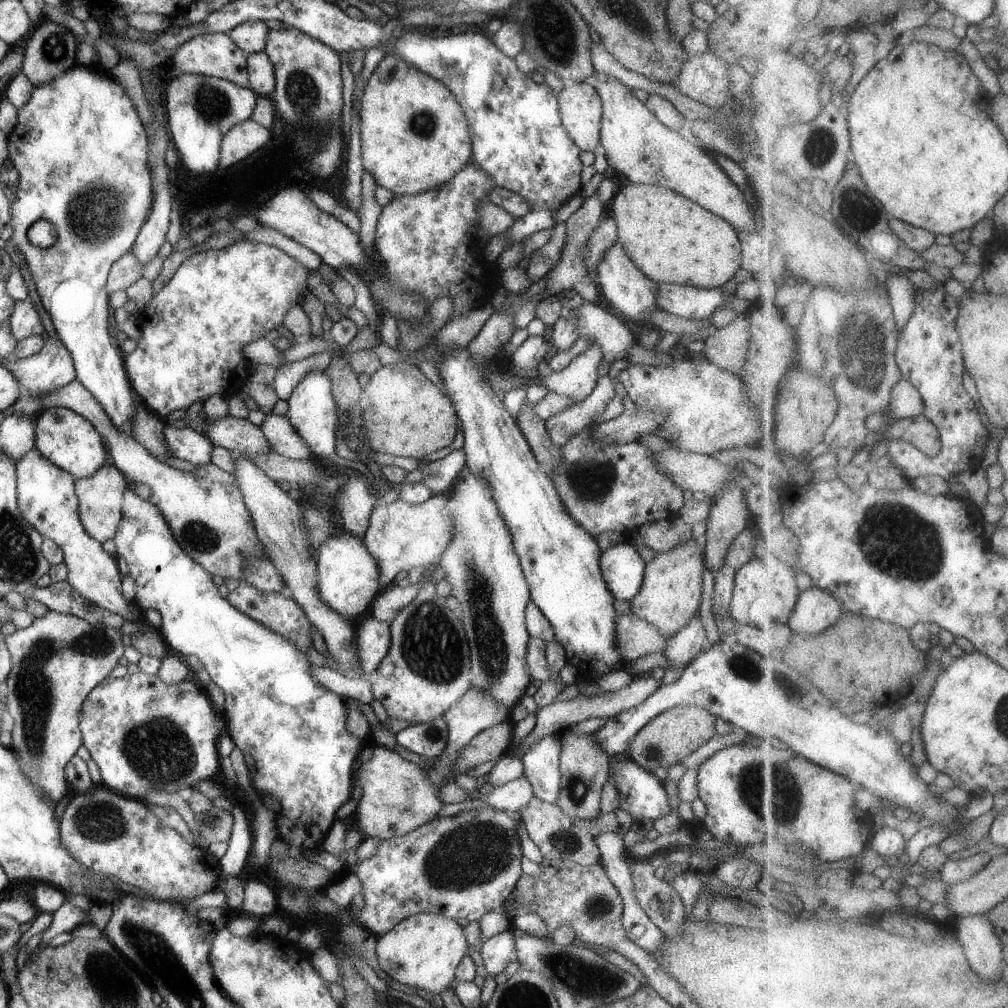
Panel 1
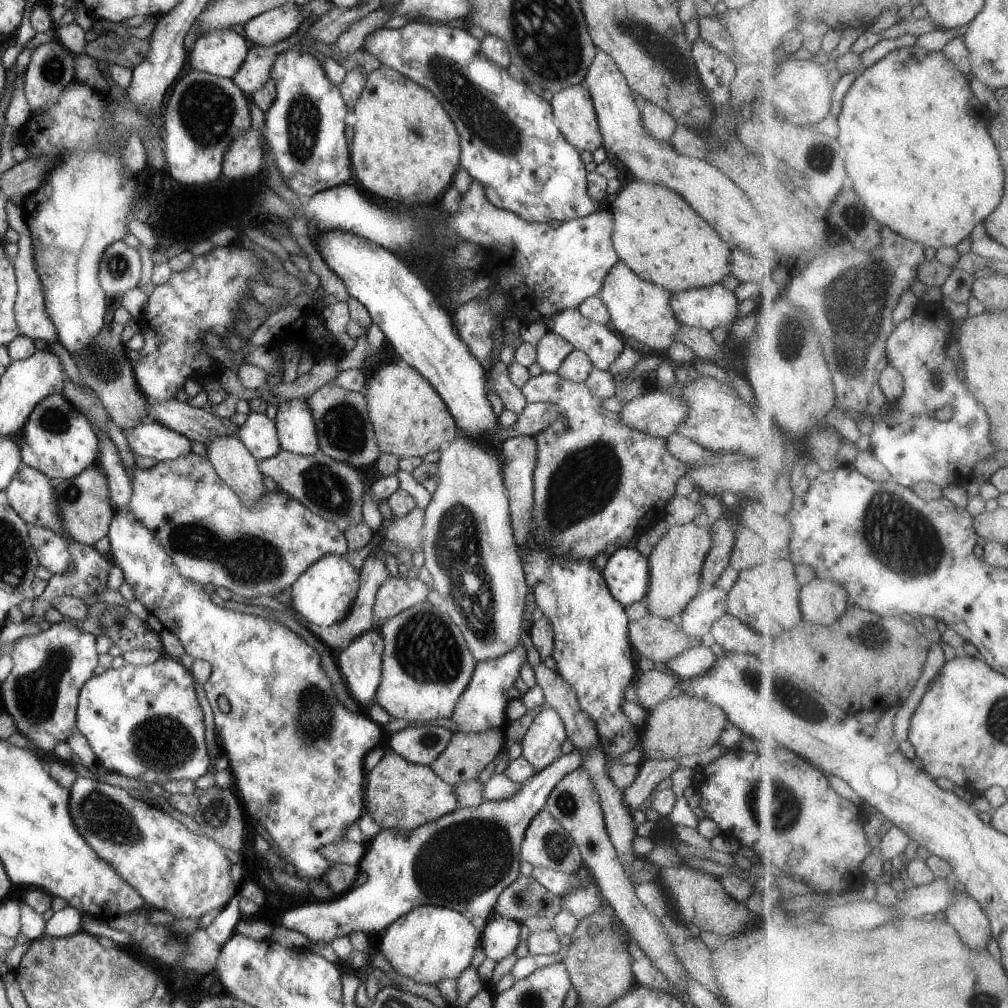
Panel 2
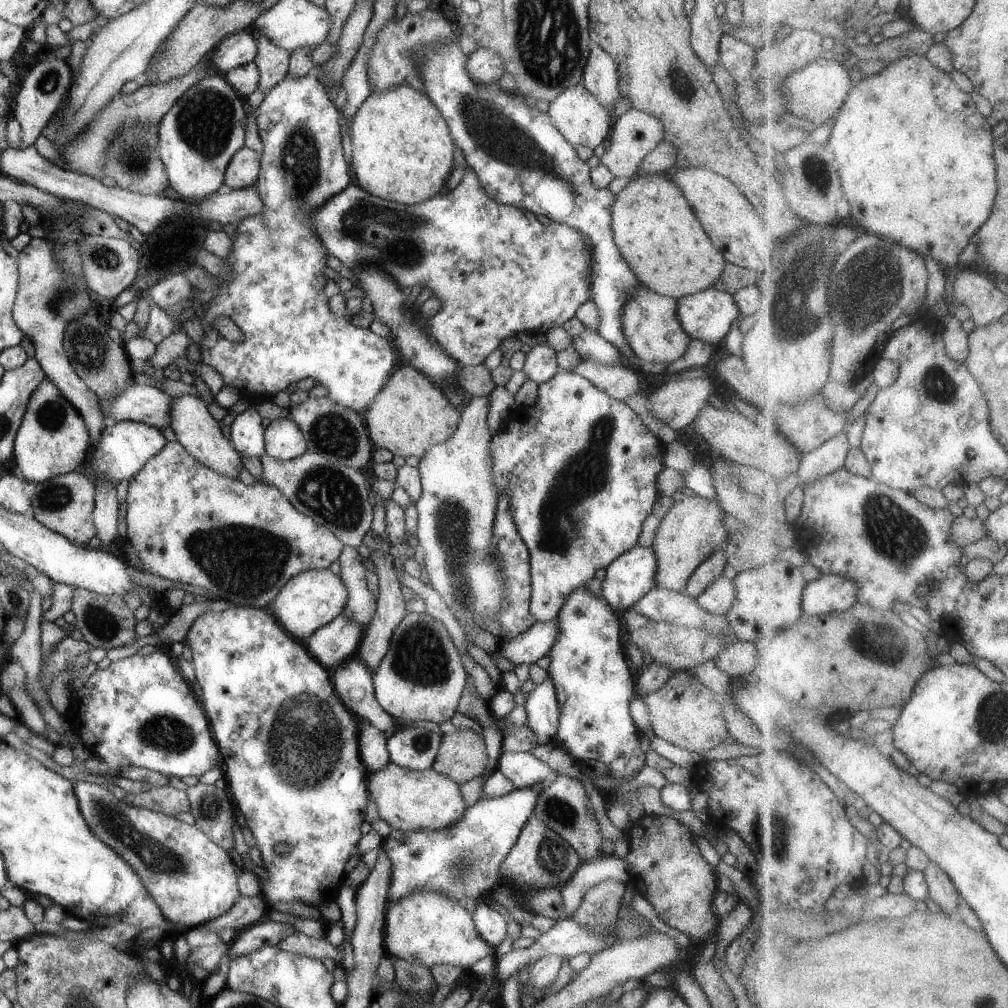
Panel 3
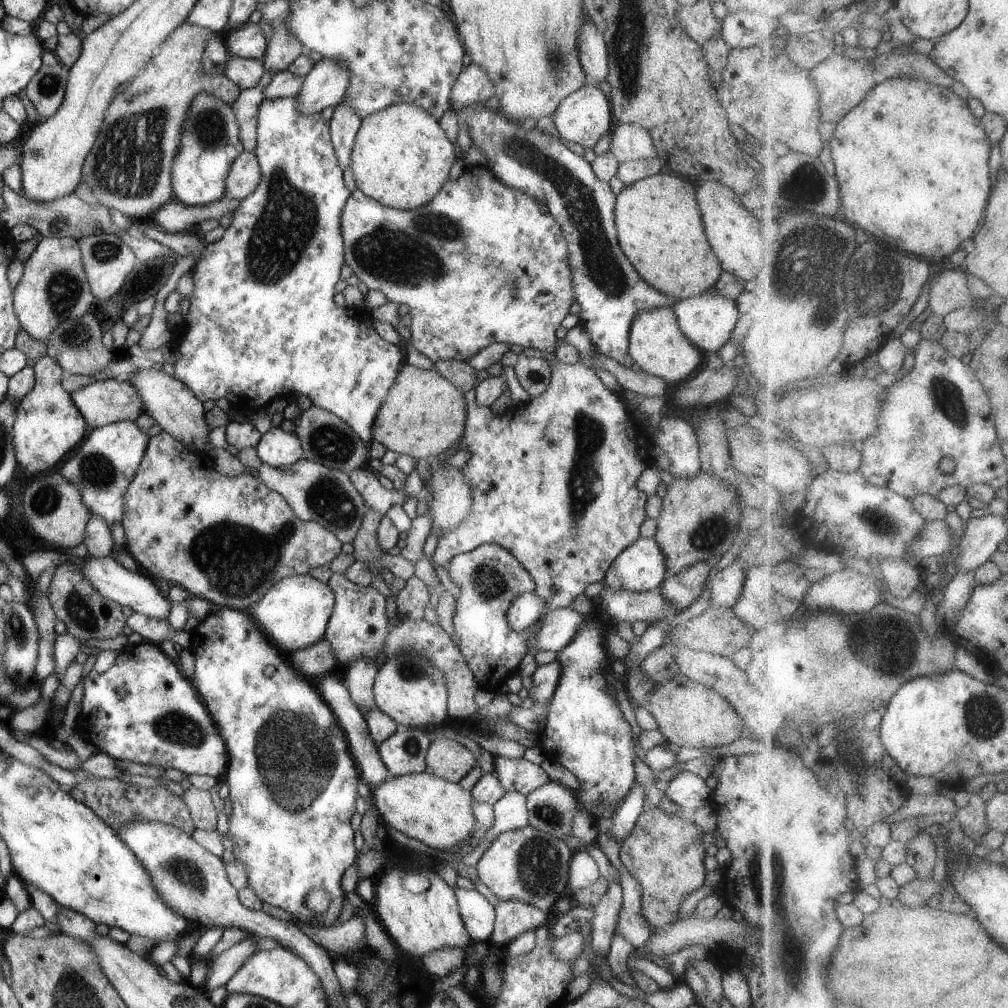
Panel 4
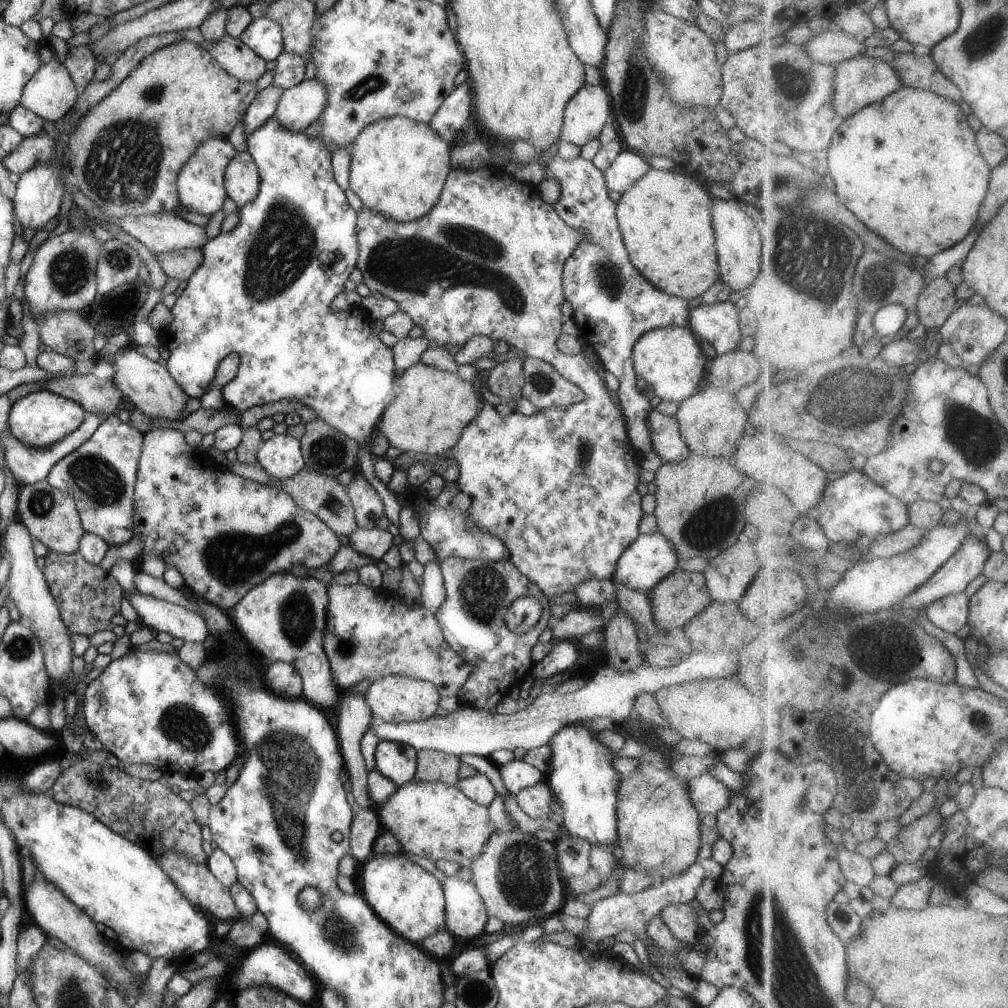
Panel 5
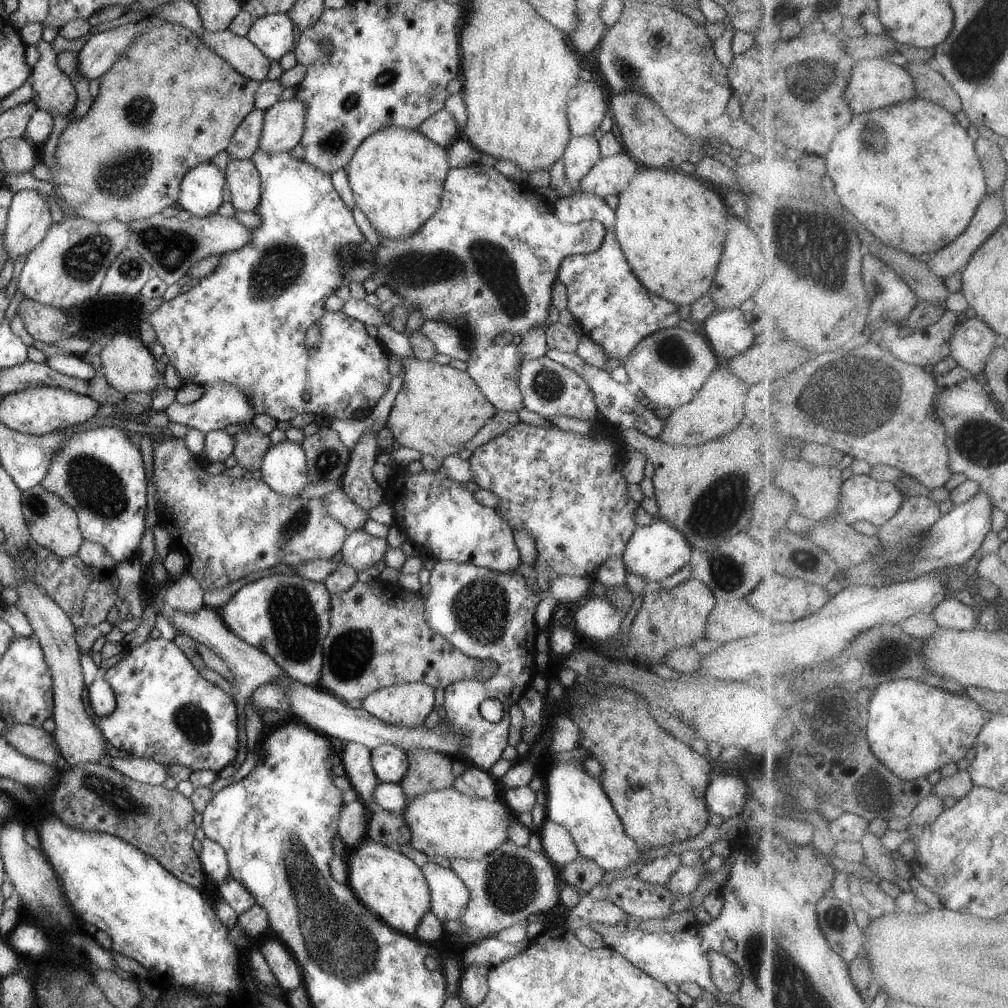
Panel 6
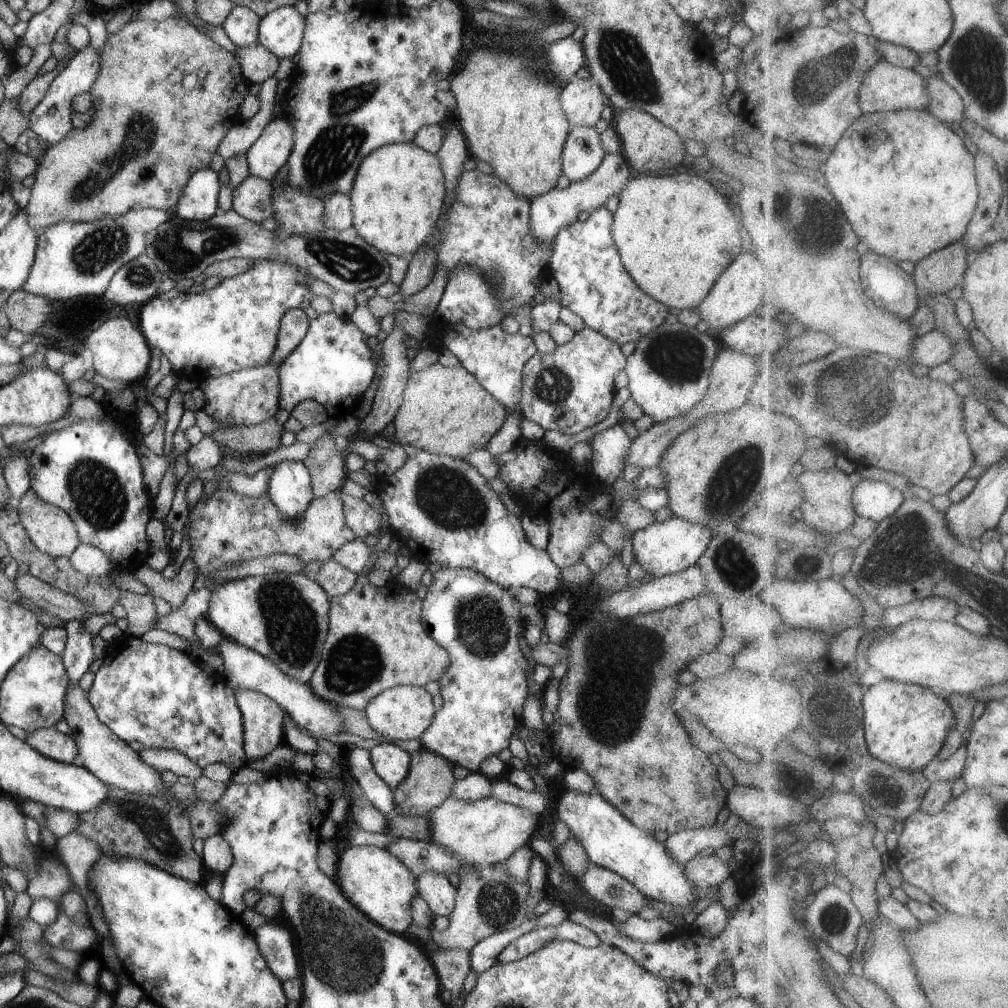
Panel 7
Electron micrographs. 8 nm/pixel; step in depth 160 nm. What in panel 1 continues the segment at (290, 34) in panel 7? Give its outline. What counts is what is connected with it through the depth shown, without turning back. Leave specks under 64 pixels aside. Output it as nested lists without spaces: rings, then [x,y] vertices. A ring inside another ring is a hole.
[[[202,33],[174,50],[169,64],[176,66],[180,72],[226,79],[241,87],[252,89],[247,69],[248,55],[234,44],[227,33]]]

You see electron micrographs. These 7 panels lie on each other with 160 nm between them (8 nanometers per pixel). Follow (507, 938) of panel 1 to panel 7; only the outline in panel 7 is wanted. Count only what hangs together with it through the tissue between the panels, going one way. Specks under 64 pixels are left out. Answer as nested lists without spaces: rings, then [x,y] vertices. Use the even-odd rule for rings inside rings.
[[[424,872],[417,878],[418,894],[437,916],[450,916],[455,906],[456,888],[450,880],[436,872]]]

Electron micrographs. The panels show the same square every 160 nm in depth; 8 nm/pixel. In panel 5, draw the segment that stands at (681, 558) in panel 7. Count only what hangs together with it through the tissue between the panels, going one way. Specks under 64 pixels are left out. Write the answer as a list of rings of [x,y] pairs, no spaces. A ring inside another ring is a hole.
[[[662,533],[639,534],[639,537],[620,555],[612,580],[629,589],[649,592],[665,576],[676,571],[676,568],[677,554],[674,545]]]

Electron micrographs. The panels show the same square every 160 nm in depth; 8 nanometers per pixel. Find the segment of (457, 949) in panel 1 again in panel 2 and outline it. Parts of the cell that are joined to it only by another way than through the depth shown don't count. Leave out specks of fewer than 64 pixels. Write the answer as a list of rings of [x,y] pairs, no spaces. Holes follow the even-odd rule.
[[[422,905],[387,926],[375,945],[398,974],[436,987],[441,980],[457,979],[471,965],[481,937],[462,913],[446,907]]]

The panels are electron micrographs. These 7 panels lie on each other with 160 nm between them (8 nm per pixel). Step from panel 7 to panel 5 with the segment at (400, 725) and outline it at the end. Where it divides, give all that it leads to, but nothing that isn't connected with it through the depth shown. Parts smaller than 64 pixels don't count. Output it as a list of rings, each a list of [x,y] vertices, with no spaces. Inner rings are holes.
[[[400,675],[385,676],[375,680],[364,696],[374,717],[381,718],[387,723],[398,724],[434,717],[441,698],[437,686],[432,682]]]

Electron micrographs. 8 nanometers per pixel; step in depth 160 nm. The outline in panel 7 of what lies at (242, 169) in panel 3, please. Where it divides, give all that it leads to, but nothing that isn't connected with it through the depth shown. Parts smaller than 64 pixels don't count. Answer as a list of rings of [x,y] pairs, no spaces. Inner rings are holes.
[[[248,176],[244,184],[232,189],[232,210],[252,222],[274,216],[272,206],[272,184],[256,176]]]

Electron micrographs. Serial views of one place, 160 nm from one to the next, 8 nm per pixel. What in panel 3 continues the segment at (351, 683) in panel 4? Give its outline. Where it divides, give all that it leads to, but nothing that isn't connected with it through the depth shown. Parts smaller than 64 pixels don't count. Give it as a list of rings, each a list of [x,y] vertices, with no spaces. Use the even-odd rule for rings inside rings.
[[[378,536],[377,538],[380,541],[380,546],[377,546],[374,550],[370,549],[371,557],[369,558],[376,565],[376,574],[379,578],[380,592],[377,596],[377,611],[373,619],[369,622],[369,625],[365,628],[357,652],[354,654],[358,656],[372,672],[374,672],[375,668],[380,664],[383,656],[386,656],[392,635],[394,634],[394,629],[409,613],[407,611],[407,602],[402,594],[402,587],[398,581],[398,573],[394,569],[394,558],[390,555],[389,549],[391,546]]]

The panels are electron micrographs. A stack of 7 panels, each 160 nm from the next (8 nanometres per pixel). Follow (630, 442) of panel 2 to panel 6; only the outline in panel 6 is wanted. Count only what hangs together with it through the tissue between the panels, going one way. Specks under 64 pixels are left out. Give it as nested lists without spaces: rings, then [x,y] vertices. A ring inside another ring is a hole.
[[[479,163],[451,168],[443,184],[437,211],[414,233],[402,240],[379,236],[375,253],[374,280],[378,287],[388,286],[403,301],[408,313],[419,311],[426,321],[444,323],[445,319],[466,319],[474,330],[465,337],[470,358],[468,376],[475,380],[482,394],[498,411],[520,412],[523,398],[517,385],[520,368],[517,345],[496,345],[498,335],[525,334],[530,329],[549,325],[552,286],[558,280],[560,265],[570,255],[585,255],[602,244],[606,229],[601,221],[564,223],[554,214],[554,205],[530,184],[518,184],[495,167]],[[520,421],[502,434],[477,447],[468,460],[471,480],[482,490],[498,496],[498,514],[513,529],[526,530],[534,538],[537,555],[534,572],[536,584],[543,594],[549,589],[551,577],[594,577],[610,558],[623,555],[624,549],[639,527],[634,513],[640,506],[630,495],[629,483],[622,474],[626,448],[612,425],[600,423],[598,432],[580,434],[550,426],[534,426]]]

